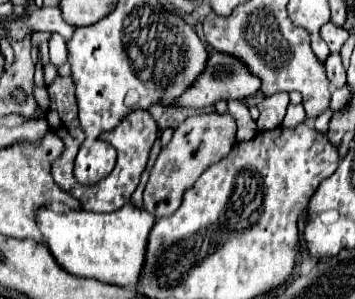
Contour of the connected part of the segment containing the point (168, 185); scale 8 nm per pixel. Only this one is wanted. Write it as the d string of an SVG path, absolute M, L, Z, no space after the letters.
M200 113L194 117L188 117L172 135L172 141L160 151L154 169L150 173L148 185L144 189L144 209L150 211L154 217L168 217L172 215L180 203L182 195L196 179L218 159L226 157L230 149L236 143L236 121L230 113Z

